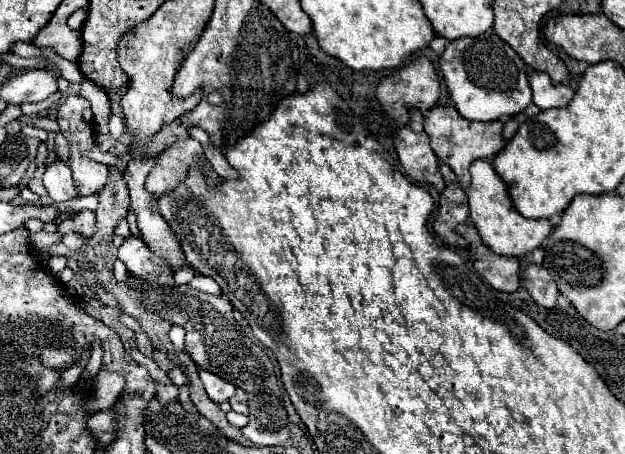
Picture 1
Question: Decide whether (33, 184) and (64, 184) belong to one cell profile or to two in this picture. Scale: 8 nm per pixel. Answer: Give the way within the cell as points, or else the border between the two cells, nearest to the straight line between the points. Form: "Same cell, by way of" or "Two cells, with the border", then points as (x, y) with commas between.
Two cells, with the border (45, 167), (45, 173), (43, 174), (43, 184), (46, 188), (46, 191), (48, 192), (48, 199)

